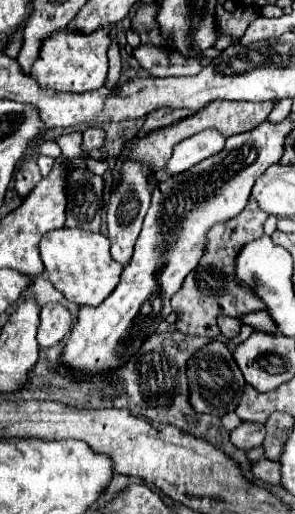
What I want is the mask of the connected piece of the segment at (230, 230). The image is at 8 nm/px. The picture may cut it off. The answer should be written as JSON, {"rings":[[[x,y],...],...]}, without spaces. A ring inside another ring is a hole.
{"rings":[[[250,199],[248,205],[242,209],[242,213],[238,213],[236,217],[232,217],[226,223],[214,225],[206,233],[208,241],[206,241],[200,265],[192,273],[188,273],[182,287],[172,297],[172,309],[178,315],[176,329],[180,329],[182,333],[188,333],[188,335],[214,339],[214,337],[218,337],[218,325],[216,325],[218,315],[242,317],[246,313],[264,309],[264,303],[260,299],[256,299],[256,295],[252,295],[250,289],[240,289],[236,285],[234,267],[236,267],[236,253],[240,251],[240,247],[246,241],[252,241],[252,239],[258,239],[264,235],[266,219],[268,219],[268,215],[256,205],[254,199]]]}

